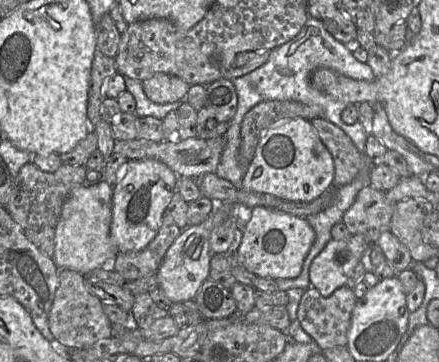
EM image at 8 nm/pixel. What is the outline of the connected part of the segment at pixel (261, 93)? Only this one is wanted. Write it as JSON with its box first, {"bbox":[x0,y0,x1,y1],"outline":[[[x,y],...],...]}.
{"bbox":[216,16,376,187],"outline":[[[309,16],[295,37],[270,50],[270,56],[265,64],[232,80],[238,95],[238,103],[236,113],[224,135],[225,146],[216,170],[219,177],[230,181],[236,187],[241,187],[247,169],[239,162],[241,124],[245,114],[260,102],[290,100],[310,106],[319,106],[322,109],[323,119],[336,126],[341,125],[341,113],[349,104],[326,95],[312,86],[310,77],[317,68],[329,68],[355,80],[373,81],[376,78],[368,63],[359,62],[353,56],[351,46],[335,39],[326,30],[322,20]]]}

